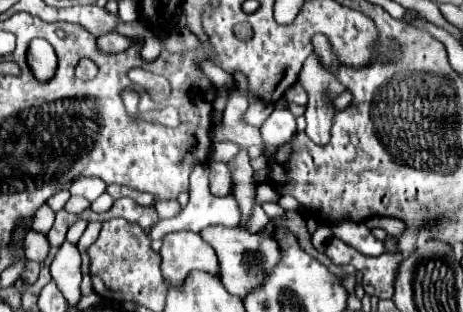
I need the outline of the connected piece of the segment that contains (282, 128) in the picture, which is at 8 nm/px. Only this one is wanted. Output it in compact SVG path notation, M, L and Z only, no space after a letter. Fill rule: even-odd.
M286 99L276 101L272 115L260 127L260 133L262 133L264 144L262 147L249 147L248 155L250 158L265 155L270 147L282 147L296 135L296 117L290 113ZM288 133L290 133L290 139L288 139Z

